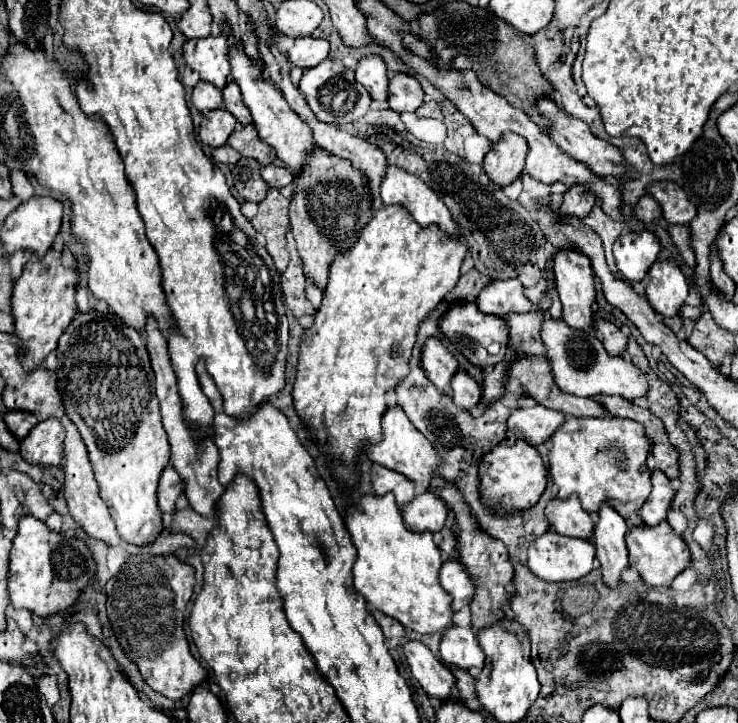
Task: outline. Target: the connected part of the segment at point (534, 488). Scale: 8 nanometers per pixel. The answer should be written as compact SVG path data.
M517 440L512 446L497 445L481 459L479 479L483 503L487 503L491 511L499 511L499 515L511 515L515 511L527 511L535 507L547 485L547 469L533 445Z

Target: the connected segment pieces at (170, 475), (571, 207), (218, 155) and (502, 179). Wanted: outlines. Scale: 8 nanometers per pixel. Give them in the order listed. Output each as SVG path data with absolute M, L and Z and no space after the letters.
M169 465L161 479L159 479L159 487L157 487L157 503L159 509L163 513L173 513L175 511L175 501L181 495L181 485L185 485L179 477L179 473Z
M569 187L563 197L563 205L561 205L559 213L585 217L593 209L593 205L595 205L595 195L587 195L587 191L583 193L581 187Z
M223 145L223 147L217 147L217 149L213 149L213 161L215 163L237 163L239 159L241 159L241 155L231 147L231 145Z
M507 135L507 139L499 139L499 143L491 145L491 151L485 155L483 169L495 185L503 187L521 175L525 157L527 141L521 135Z

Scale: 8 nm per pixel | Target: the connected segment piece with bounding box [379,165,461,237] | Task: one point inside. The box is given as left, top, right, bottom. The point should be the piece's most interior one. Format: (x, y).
(397, 186)

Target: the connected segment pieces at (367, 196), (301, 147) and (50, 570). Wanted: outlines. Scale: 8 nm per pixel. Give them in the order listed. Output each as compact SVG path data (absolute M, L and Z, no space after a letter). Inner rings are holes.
M315 147L315 151L307 155L307 171L295 175L295 189L289 205L291 233L303 261L305 281L323 291L333 259L355 245L355 239L359 239L373 215L375 211L367 177L361 171L355 171L347 159L327 155L321 147Z
M223 19L219 27L221 27L221 33L227 33L227 39L231 43L231 75L233 75L235 83L241 87L243 99L253 115L253 123L259 131L259 137L265 143L269 143L271 147L275 147L277 157L283 159L293 173L299 173L299 169L303 165L303 155L313 147L311 127L307 127L307 123L303 119L299 119L299 115L289 107L289 103L283 99L283 93L277 91L275 85L263 77L263 67L255 65L255 63L251 63L251 59L247 59L241 41L235 43L231 23L227 19Z
M25 515L19 521L17 535L9 553L7 589L15 609L29 609L33 615L47 617L67 609L79 591L93 577L93 559L83 541L67 539L57 531L45 527L43 521Z

